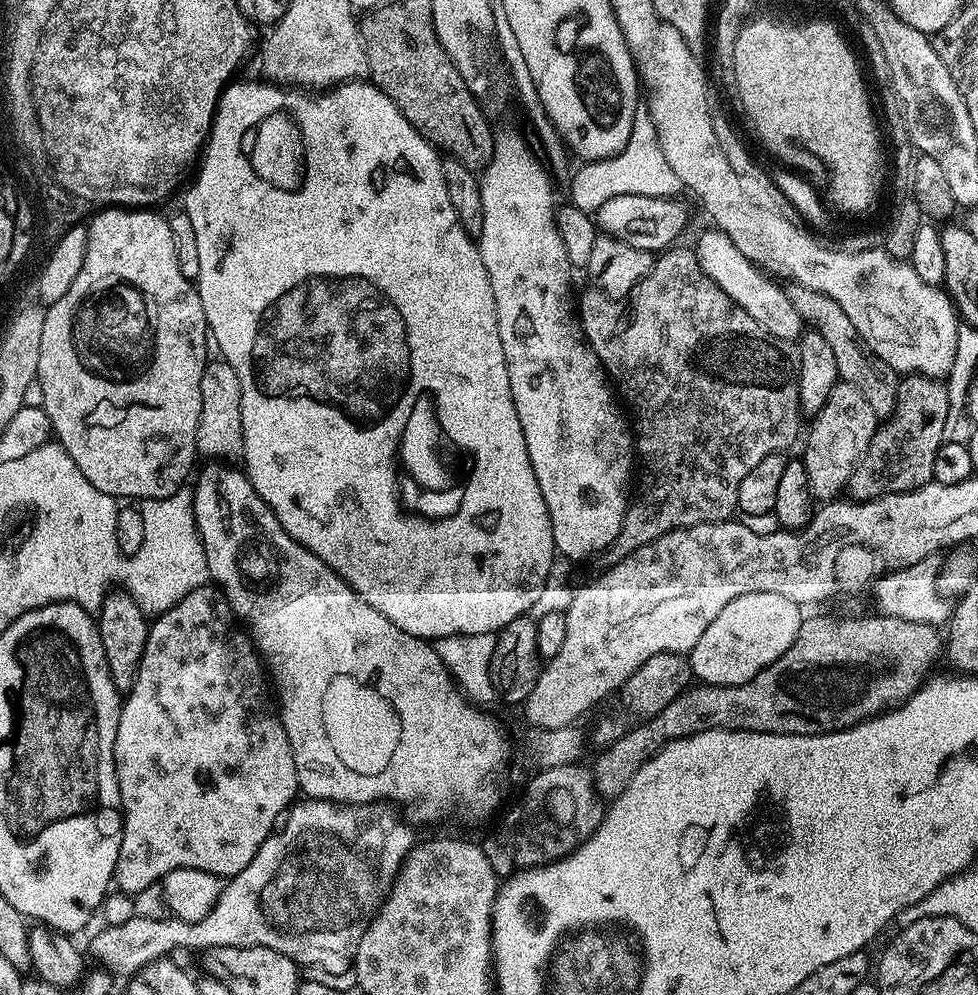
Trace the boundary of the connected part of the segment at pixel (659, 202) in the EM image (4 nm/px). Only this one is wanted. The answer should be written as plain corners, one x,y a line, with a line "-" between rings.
612,194
607,200
599,201
594,219
599,231
605,236
613,236
630,246
638,246
638,250
646,250
653,254
659,254
675,245
676,240
684,232
688,224
688,208
676,196
643,196
642,194

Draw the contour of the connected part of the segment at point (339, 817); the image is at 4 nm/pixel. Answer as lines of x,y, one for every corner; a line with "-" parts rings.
304,798
291,805
283,824
284,832
280,832
281,830
273,831
272,835
266,838
266,842
262,842
258,854
254,854
250,866
246,866
246,870
242,870
237,876
231,877
221,887
216,905
210,910
210,914
206,914
206,918
202,918
202,922
191,924
175,918
155,920
154,918
138,918
137,916
129,915
127,917
128,920
102,929
93,938
92,952
105,964
101,965
117,977
120,975
124,976
123,978
132,978
155,960
171,957
175,948
201,948
201,950
210,948
269,948
270,950
278,950
278,954
286,954
286,958
290,958
297,966
321,968
330,974
352,972
356,962
358,942
362,942
362,936
366,934
366,930
376,917
376,913
384,905
385,896
380,893
380,884
376,884
376,872
380,872
380,816
376,816
376,812
372,812
372,808
367,804
346,804
330,800

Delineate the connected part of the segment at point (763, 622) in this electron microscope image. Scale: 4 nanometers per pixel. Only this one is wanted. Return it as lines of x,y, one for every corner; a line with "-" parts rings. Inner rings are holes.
742,594
719,612
718,618
706,626
706,634
698,638
690,653
692,675
706,684
741,684
750,682
766,666
770,666
794,642
802,619
801,605
782,598
782,594

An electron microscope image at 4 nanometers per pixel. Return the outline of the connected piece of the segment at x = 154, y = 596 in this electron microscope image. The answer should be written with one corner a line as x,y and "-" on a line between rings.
185,486
173,496
143,501
139,509
146,530
146,538
142,538
142,550
120,563
122,568
119,574
126,574
123,587
149,617
155,618
170,610
182,602
186,594
209,583
206,554
192,513
192,494
193,489

